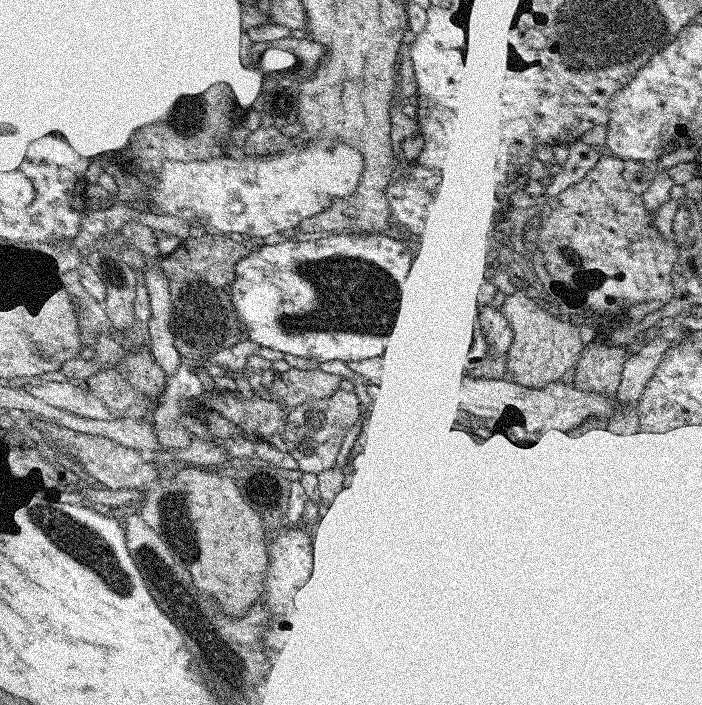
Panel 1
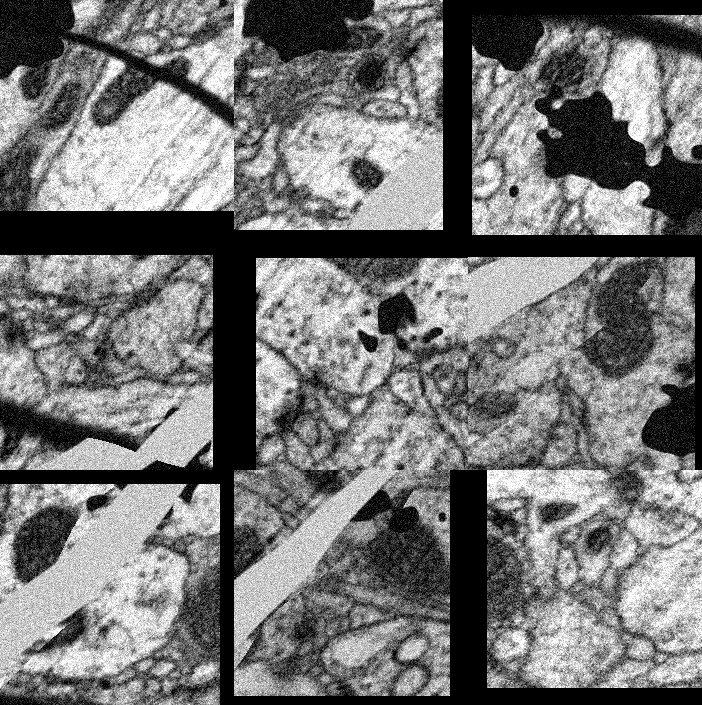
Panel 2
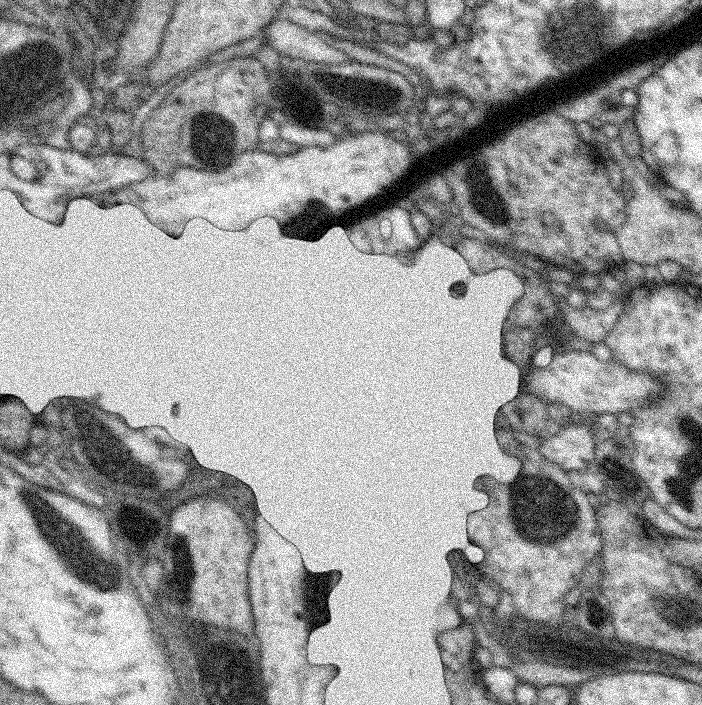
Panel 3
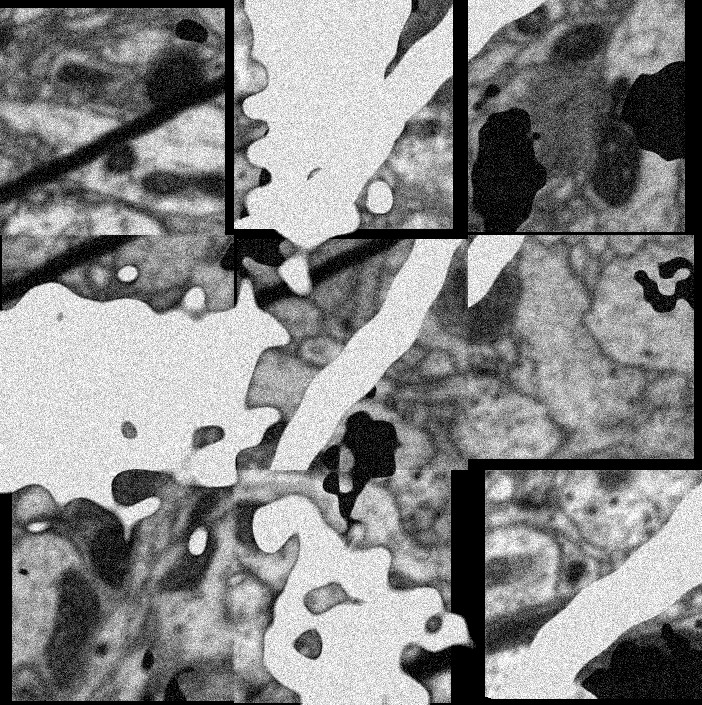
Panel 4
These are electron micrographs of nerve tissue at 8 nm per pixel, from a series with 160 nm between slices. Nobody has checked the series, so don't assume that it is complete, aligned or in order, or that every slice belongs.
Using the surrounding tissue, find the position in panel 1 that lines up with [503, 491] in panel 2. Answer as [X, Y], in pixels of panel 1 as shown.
[177, 219]

